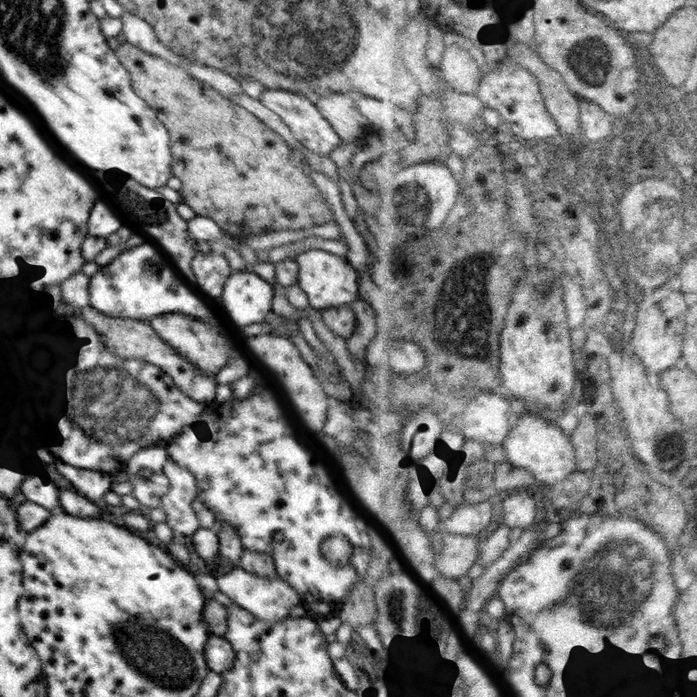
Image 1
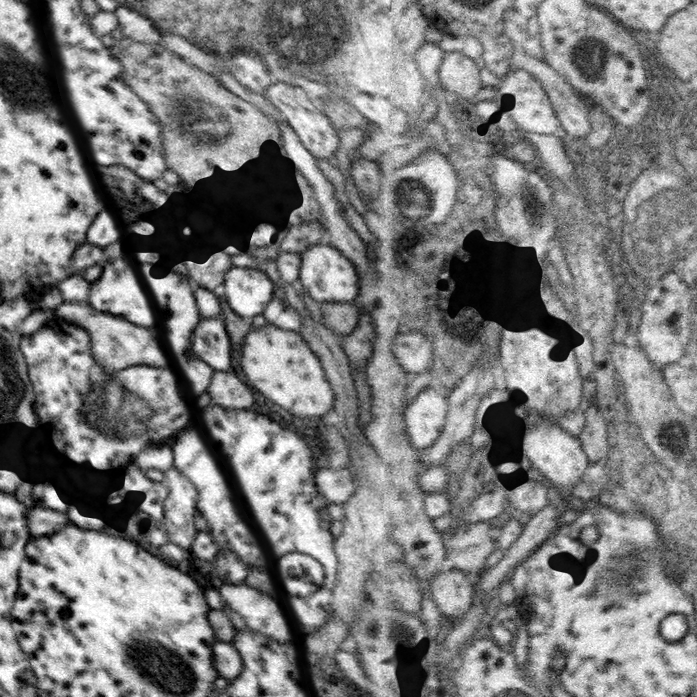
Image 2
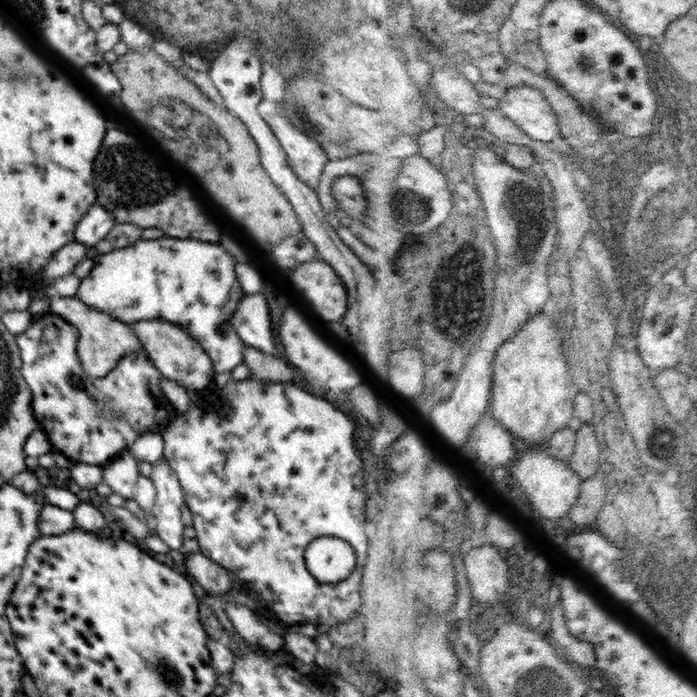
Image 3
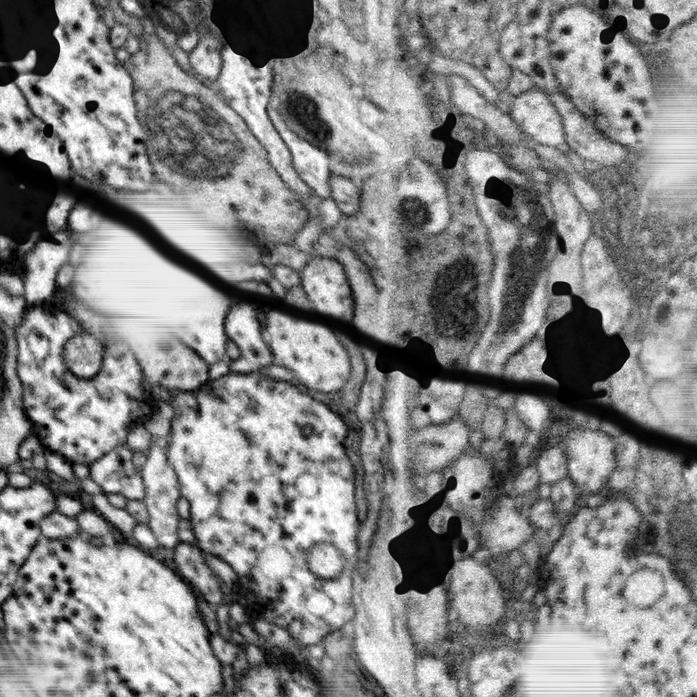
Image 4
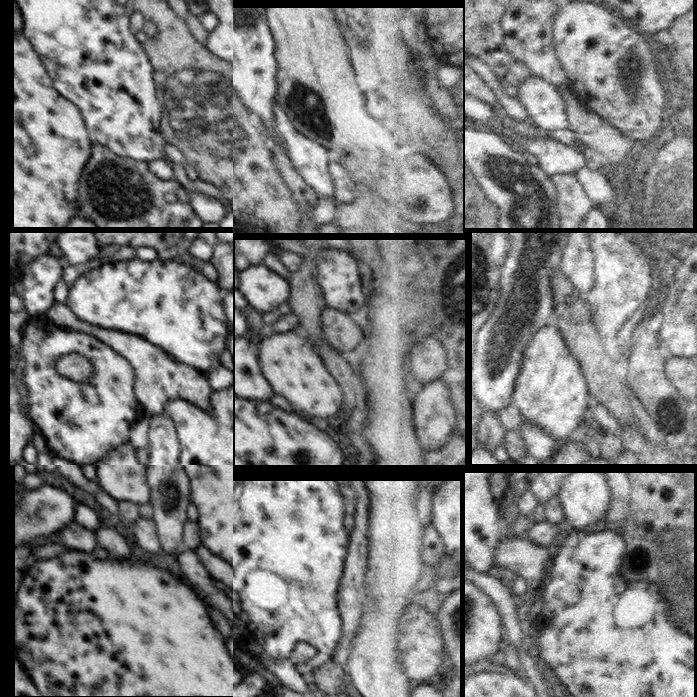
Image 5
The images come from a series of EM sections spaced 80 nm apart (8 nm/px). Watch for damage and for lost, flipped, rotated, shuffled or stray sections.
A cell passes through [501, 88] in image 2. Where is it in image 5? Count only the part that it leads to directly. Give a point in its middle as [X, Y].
[545, 101]

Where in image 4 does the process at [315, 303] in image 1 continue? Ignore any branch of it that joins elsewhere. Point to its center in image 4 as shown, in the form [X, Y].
[326, 282]

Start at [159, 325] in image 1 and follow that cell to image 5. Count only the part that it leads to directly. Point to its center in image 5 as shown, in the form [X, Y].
[159, 378]

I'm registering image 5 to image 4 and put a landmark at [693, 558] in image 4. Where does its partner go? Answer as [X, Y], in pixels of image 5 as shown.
[682, 582]

